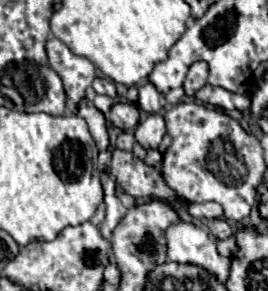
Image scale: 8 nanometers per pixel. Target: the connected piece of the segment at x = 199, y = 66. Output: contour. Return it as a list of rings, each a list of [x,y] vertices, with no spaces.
[[[194,62],[188,70],[188,76],[184,80],[184,90],[188,96],[194,96],[196,90],[200,90],[208,80],[208,64],[206,62]]]

